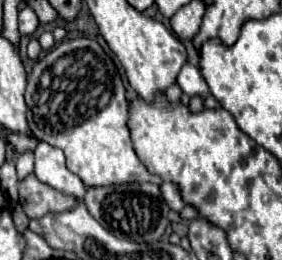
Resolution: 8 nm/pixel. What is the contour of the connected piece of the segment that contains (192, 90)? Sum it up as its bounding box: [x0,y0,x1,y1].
[177,66,209,96]

